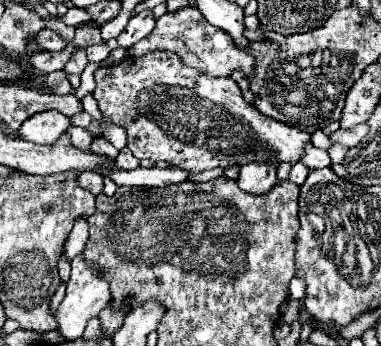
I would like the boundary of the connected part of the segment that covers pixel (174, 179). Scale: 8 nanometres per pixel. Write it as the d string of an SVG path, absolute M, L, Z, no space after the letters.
M138 167L132 171L120 171L120 169L110 169L100 173L102 177L110 177L118 187L170 187L186 181L186 175L182 169L168 167L168 169L146 169Z

